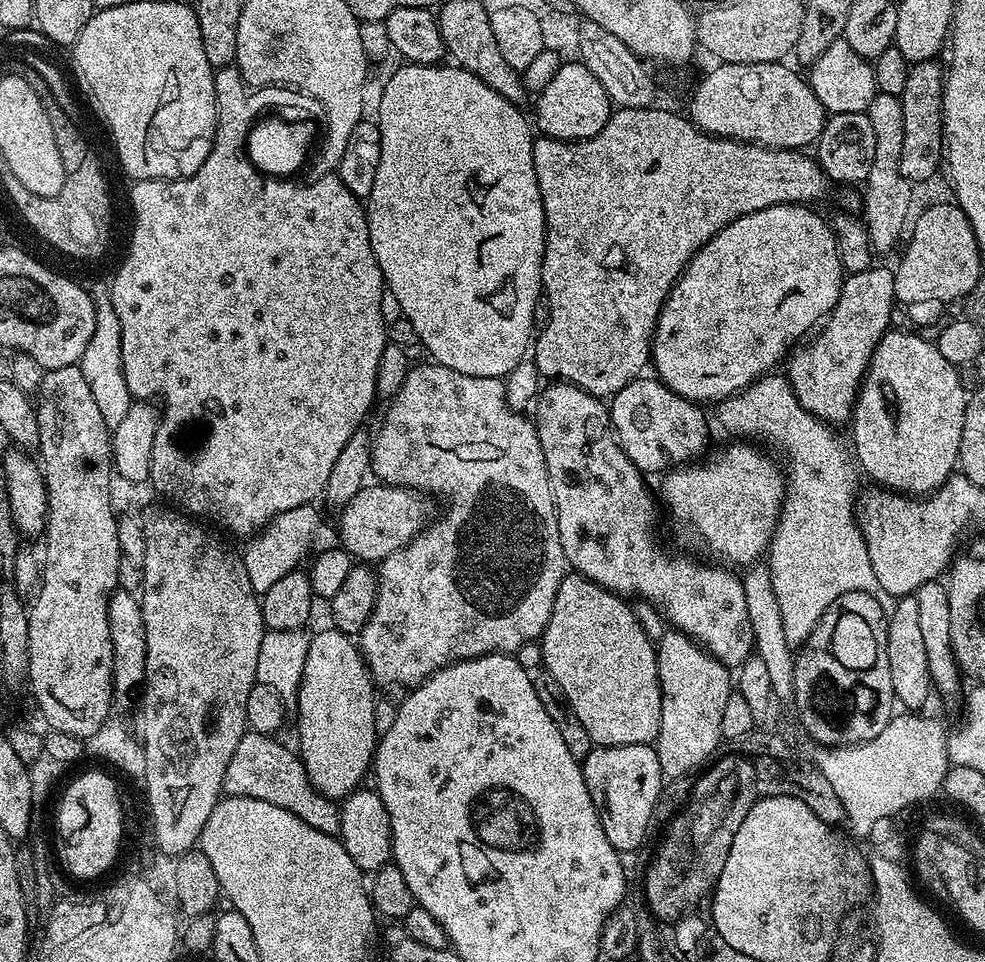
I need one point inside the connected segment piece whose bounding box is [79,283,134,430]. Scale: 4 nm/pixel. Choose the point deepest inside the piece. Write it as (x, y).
(101, 363)

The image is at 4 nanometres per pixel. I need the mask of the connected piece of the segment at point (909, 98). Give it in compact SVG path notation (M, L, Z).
M923 60L912 64L906 78L906 90L900 95L902 102L902 174L908 183L919 186L936 171L941 171L946 156L944 143L944 82L946 72L936 60Z

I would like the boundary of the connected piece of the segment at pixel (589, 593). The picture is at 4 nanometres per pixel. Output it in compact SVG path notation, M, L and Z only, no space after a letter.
M565 575L562 586L558 586L554 610L539 646L544 655L547 675L552 676L558 686L562 686L574 714L578 714L578 722L586 726L586 734L590 734L593 745L617 748L631 744L652 744L655 741L662 722L656 644L642 630L633 605L625 597L596 584L588 576Z

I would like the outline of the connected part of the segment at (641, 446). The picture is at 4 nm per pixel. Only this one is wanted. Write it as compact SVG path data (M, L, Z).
M659 378L644 379L631 380L610 400L612 431L630 462L645 474L660 474L699 461L709 451L708 420L700 409L703 407L697 401L682 398Z

